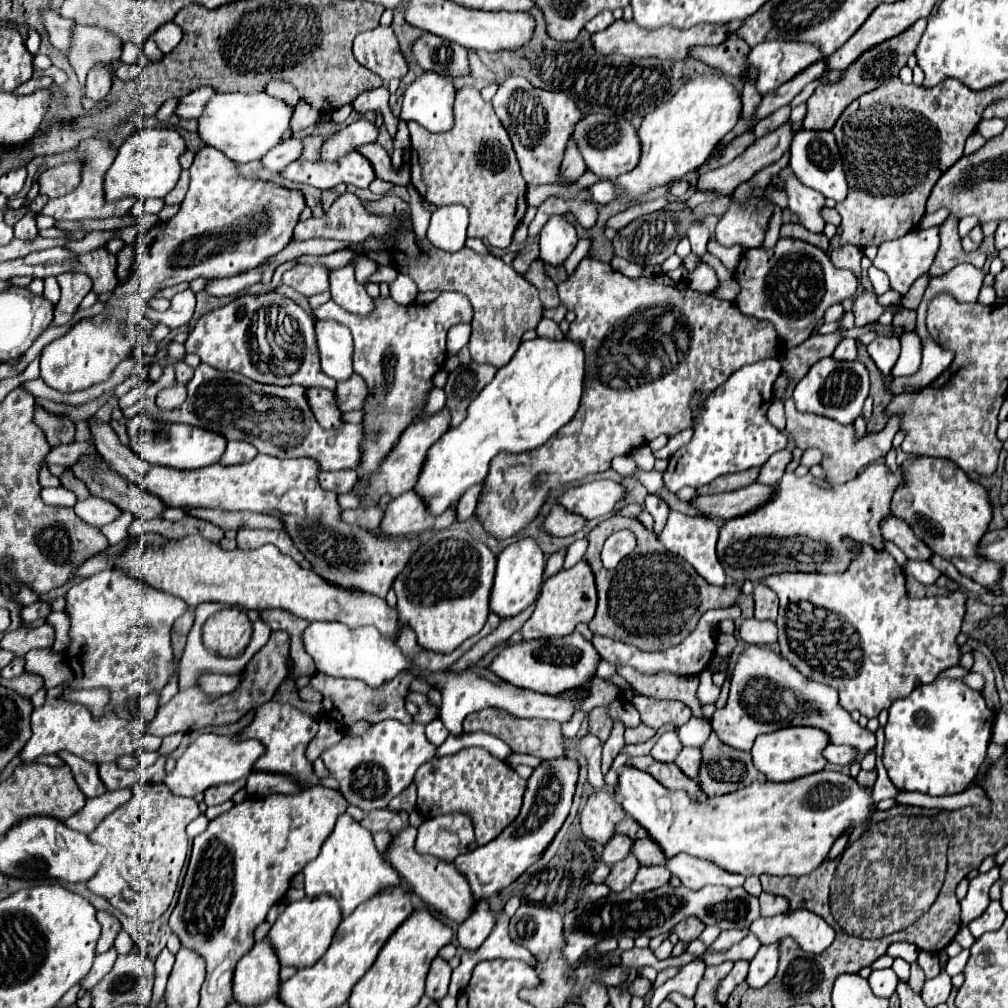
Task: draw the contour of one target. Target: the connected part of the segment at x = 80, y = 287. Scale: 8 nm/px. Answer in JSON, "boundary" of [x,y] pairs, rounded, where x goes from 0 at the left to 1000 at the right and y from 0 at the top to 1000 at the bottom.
{"boundary":[[[63,271],[57,279],[61,285],[61,299],[55,305],[53,322],[64,322],[76,309],[82,295],[90,289],[90,277],[80,271]]]}

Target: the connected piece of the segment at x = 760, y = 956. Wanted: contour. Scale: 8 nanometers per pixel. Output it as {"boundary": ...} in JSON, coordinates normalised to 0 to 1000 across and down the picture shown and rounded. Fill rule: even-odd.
{"boundary":[[[771,936],[753,941],[749,951],[743,955],[741,977],[745,981],[755,981],[769,969],[769,965],[771,965]]]}

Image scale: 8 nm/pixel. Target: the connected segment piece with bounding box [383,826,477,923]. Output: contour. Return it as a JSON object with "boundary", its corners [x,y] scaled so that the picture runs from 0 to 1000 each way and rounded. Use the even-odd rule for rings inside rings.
{"boundary":[[[406,819],[400,824],[396,824],[390,834],[386,836],[384,844],[380,846],[380,854],[386,856],[398,870],[400,876],[404,876],[424,900],[430,900],[434,906],[443,910],[445,914],[459,916],[471,902],[473,894],[465,882],[463,872],[451,862],[449,856],[443,856],[439,852],[428,850],[428,848],[418,848],[412,844],[412,833],[414,830],[414,821]]]}

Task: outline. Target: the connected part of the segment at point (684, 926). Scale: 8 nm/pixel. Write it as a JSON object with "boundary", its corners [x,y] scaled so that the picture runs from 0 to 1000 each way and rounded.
{"boundary":[[[684,910],[682,914],[676,914],[676,916],[670,920],[670,926],[674,928],[676,936],[682,939],[686,934],[689,934],[689,932],[695,928],[697,922],[699,922],[699,918],[697,918],[693,912]]]}

